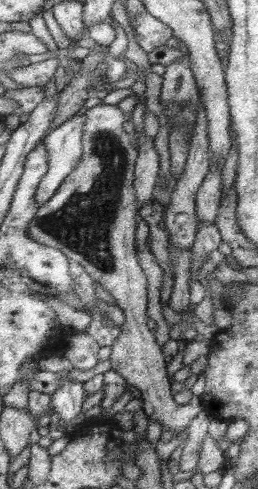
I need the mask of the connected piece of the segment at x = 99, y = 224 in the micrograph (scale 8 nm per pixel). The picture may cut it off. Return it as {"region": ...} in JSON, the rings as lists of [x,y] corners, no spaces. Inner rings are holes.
{"region":[[[98,103],[85,111],[87,121],[83,136],[83,149],[81,161],[72,174],[64,180],[58,192],[46,203],[41,205],[36,218],[29,226],[29,236],[60,250],[68,256],[68,259],[78,262],[92,277],[94,282],[101,284],[103,288],[114,298],[118,307],[125,311],[126,325],[122,329],[121,336],[112,345],[112,361],[114,372],[120,372],[129,386],[134,386],[140,391],[143,402],[142,410],[150,419],[157,420],[161,426],[166,426],[174,432],[181,432],[186,426],[204,410],[206,406],[200,395],[184,406],[180,406],[172,395],[172,381],[168,380],[166,372],[166,355],[158,344],[154,331],[146,324],[148,318],[148,278],[142,270],[138,258],[136,236],[138,221],[138,195],[134,186],[135,166],[139,157],[139,149],[134,146],[135,135],[124,130],[126,112],[120,110],[117,105]]]}

